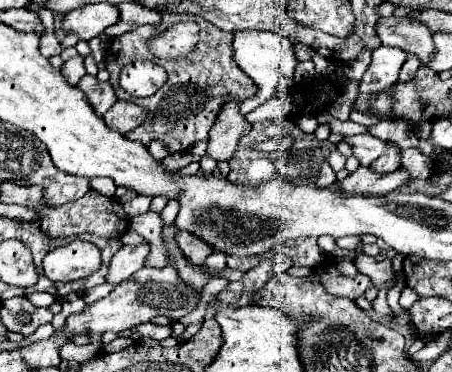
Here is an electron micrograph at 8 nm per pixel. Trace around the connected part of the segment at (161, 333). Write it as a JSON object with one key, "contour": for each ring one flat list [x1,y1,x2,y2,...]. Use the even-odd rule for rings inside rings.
{"contour":[[142,323,140,327,134,327,130,331,122,331,120,335,122,337,132,337,132,333,138,333,142,337,152,337,152,339,162,341,162,339,172,335,172,329,170,327,160,327,160,325,154,325,154,323]]}

